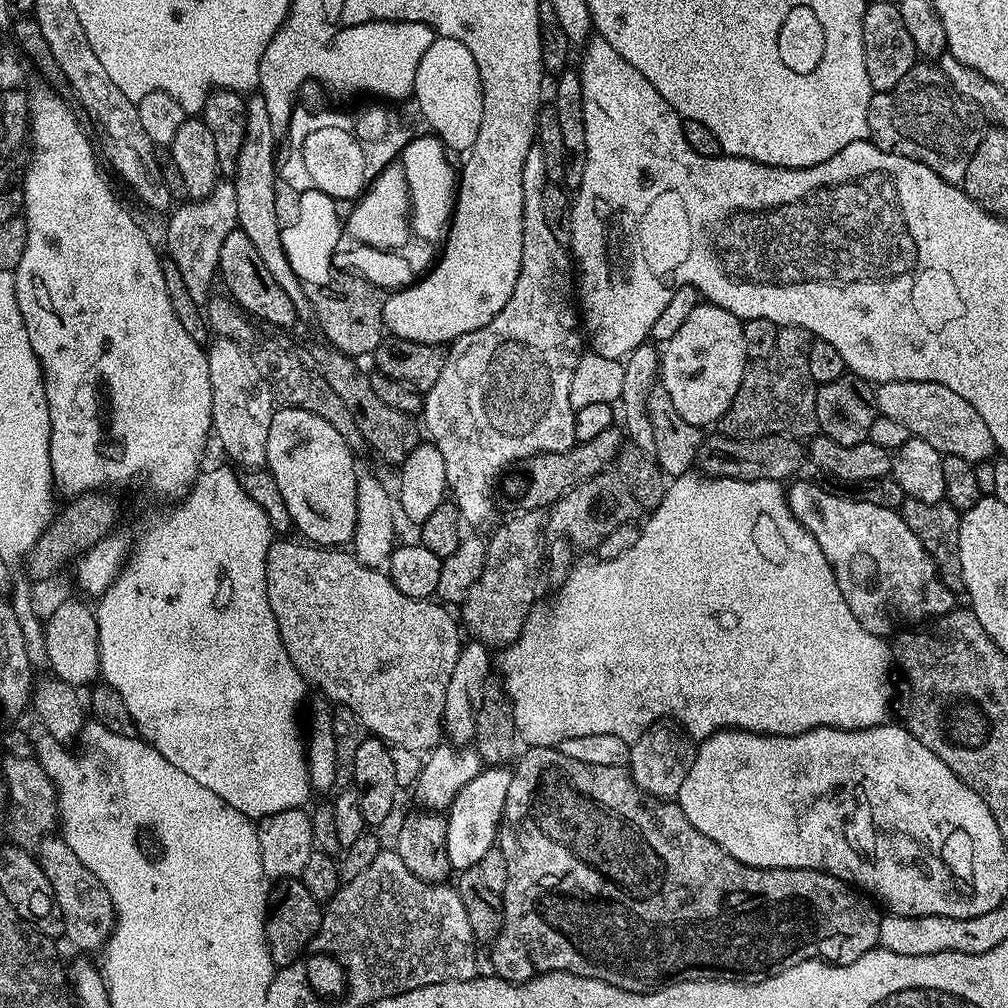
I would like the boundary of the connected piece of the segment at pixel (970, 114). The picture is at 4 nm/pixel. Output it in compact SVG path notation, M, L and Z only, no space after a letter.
M918 62L908 71L906 78L898 82L898 86L885 92L873 92L868 107L868 135L872 143L882 150L922 162L930 166L938 178L959 185L966 174L966 166L970 166L970 158L974 158L978 150L982 135L979 119L981 117L977 109L949 86L948 79L941 74L939 67L928 62Z

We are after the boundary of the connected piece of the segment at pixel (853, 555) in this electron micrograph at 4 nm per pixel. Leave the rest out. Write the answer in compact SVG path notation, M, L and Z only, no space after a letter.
M799 480L787 485L788 508L822 546L846 606L870 634L888 638L957 607L957 593L945 588L944 581L938 578L936 563L897 509L874 506L863 498L847 500L808 480Z

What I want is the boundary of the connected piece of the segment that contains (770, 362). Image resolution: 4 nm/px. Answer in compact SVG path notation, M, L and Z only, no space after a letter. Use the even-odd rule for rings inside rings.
M797 324L781 327L771 354L751 361L745 380L738 386L738 394L734 394L734 402L730 402L726 414L718 421L719 427L724 427L721 429L736 440L757 440L763 436L785 434L797 438L817 435L816 398L809 394L814 388L810 378L810 346L813 339L812 333Z

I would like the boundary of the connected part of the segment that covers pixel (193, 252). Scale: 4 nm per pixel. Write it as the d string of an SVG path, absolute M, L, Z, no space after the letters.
M218 182L208 191L207 196L187 203L180 209L177 207L168 220L166 255L174 258L178 270L182 270L182 282L186 282L190 298L194 303L204 306L213 291L212 279L215 281L220 271L222 242L226 242L226 234L238 226L238 194L235 183Z

